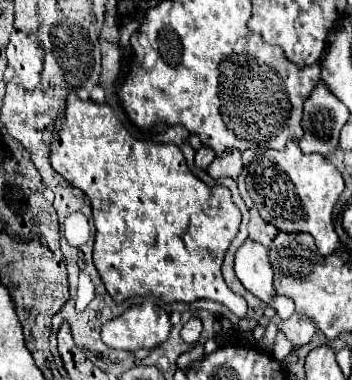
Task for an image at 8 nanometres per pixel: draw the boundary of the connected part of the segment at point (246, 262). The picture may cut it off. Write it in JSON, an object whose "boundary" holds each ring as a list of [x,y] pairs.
{"boundary":[[[248,238],[236,252],[234,270],[242,286],[248,292],[252,292],[258,300],[272,306],[282,320],[294,314],[294,300],[286,296],[278,296],[274,290],[268,250],[262,244]]]}

